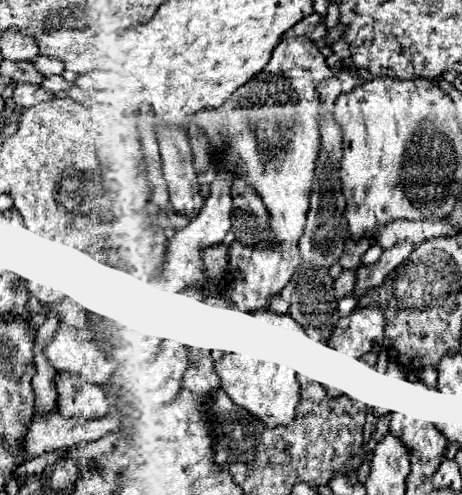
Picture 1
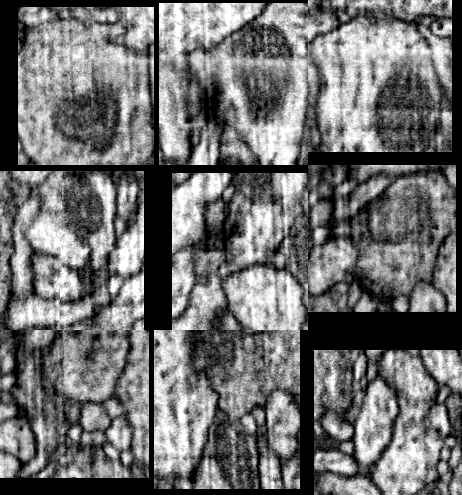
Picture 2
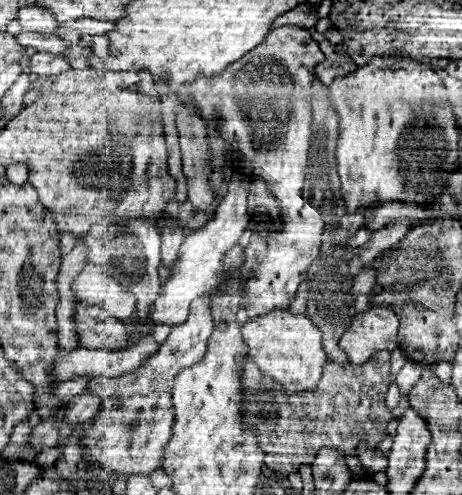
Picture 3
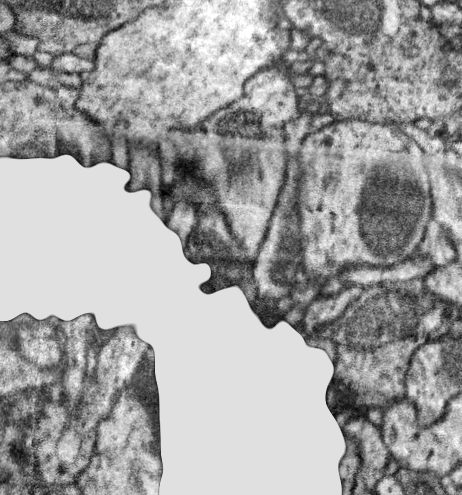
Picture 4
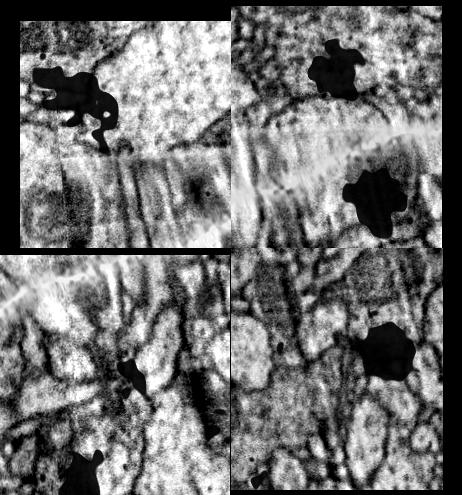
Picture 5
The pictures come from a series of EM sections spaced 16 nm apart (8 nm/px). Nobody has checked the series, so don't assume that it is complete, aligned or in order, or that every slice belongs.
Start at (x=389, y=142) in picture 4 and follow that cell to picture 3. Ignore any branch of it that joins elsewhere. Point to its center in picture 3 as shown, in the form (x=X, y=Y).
(x=398, y=141)

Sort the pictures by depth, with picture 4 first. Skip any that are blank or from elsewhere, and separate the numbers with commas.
4, 5, 1, 2, 3

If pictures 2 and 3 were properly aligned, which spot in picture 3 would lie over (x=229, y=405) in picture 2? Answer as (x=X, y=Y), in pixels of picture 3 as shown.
(x=275, y=463)

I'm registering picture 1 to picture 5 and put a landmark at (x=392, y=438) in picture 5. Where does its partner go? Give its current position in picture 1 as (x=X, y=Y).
(x=414, y=474)

